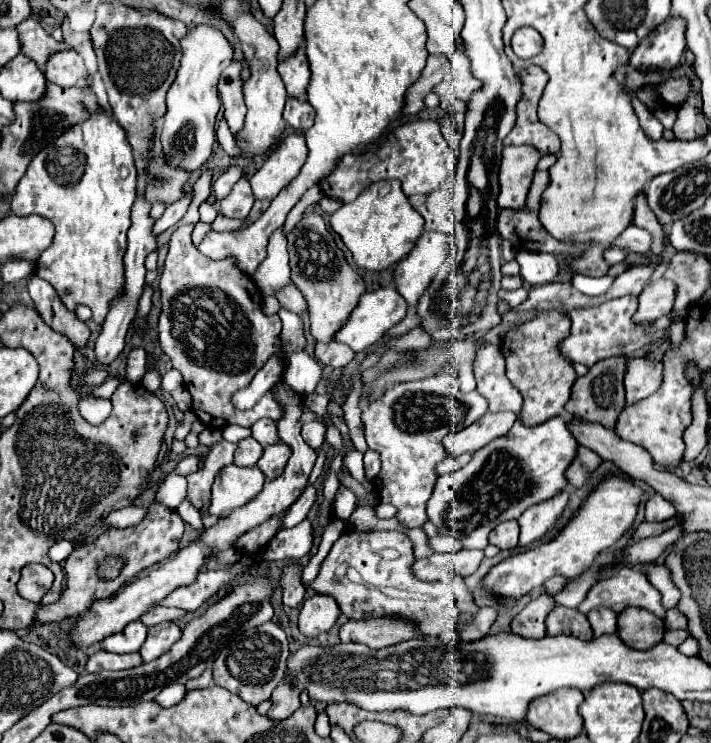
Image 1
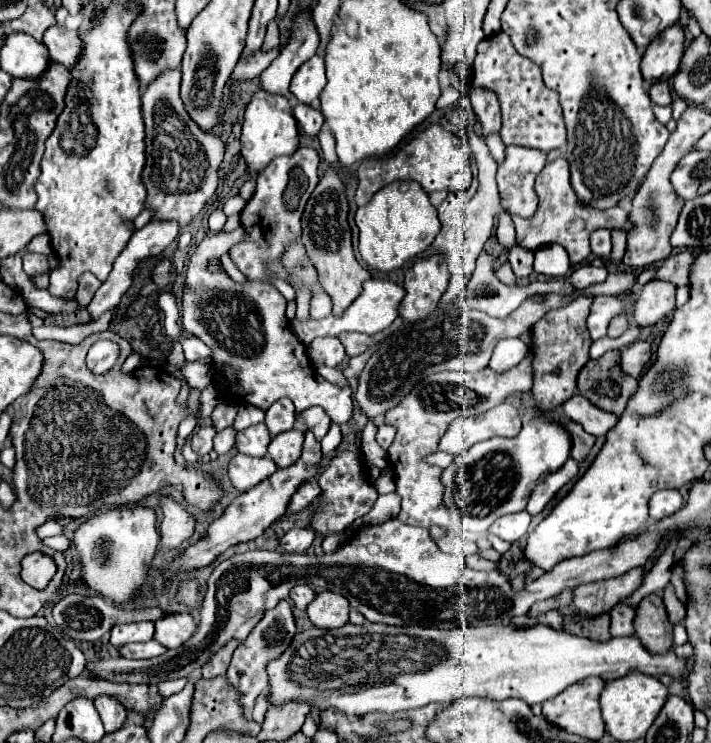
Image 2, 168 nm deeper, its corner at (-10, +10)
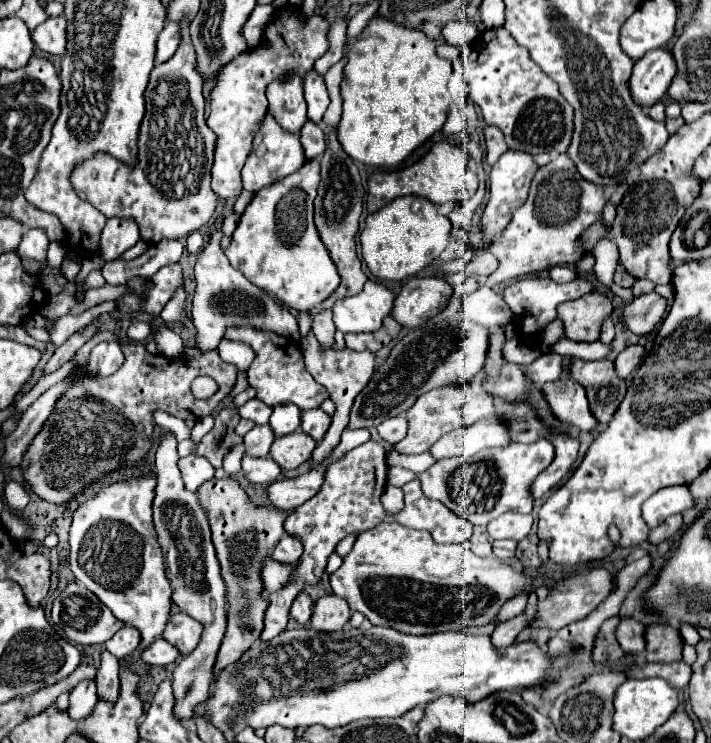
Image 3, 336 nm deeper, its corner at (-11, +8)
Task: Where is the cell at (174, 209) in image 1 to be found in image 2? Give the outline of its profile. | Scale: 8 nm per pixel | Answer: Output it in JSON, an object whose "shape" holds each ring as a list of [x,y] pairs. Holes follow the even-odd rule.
{"shape":[[[148,222],[144,228],[140,228],[140,230],[136,230],[136,232],[132,234],[132,238],[130,238],[130,242],[126,244],[126,248],[124,248],[124,250],[120,252],[120,256],[114,260],[112,272],[110,272],[108,278],[102,282],[102,286],[98,288],[94,300],[92,300],[90,306],[88,306],[88,312],[90,312],[92,320],[100,318],[100,314],[104,314],[108,308],[114,308],[114,306],[120,304],[122,296],[124,296],[124,294],[130,290],[130,286],[132,286],[132,274],[134,274],[136,266],[138,266],[142,260],[146,260],[146,258],[152,258],[152,256],[162,254],[162,252],[178,238],[178,230],[180,230],[178,222]]]}

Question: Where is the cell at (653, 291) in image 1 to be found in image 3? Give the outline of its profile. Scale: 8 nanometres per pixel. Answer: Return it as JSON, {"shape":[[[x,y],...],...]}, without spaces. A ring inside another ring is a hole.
{"shape":[[[655,292],[637,296],[637,298],[633,298],[633,302],[629,302],[623,308],[625,326],[637,336],[645,336],[657,324],[661,324],[661,320],[665,318],[665,308],[667,308],[665,298],[661,298]]]}

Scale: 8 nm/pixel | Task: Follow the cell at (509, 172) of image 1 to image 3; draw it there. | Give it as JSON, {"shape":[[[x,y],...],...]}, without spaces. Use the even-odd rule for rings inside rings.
{"shape":[[[507,150],[495,162],[495,166],[491,170],[489,202],[487,202],[487,208],[483,208],[483,214],[481,214],[481,232],[483,232],[485,242],[491,242],[495,236],[499,236],[499,232],[503,232],[503,228],[507,228],[507,224],[511,222],[513,210],[527,200],[529,184],[531,184],[531,178],[533,178],[535,170],[537,170],[537,164],[533,162],[533,158],[527,152]]]}

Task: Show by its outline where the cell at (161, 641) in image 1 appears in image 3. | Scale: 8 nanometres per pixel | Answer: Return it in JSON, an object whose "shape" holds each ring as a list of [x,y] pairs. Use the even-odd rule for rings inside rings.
{"shape":[[[179,612],[179,614],[173,614],[167,628],[165,628],[165,634],[163,638],[173,644],[183,656],[189,654],[201,640],[201,624],[197,620],[193,620],[191,616],[187,616],[185,612]]]}

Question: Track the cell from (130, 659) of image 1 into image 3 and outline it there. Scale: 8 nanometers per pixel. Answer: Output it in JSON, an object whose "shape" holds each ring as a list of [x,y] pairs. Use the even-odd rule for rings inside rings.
{"shape":[[[159,638],[159,640],[155,640],[155,642],[141,654],[141,658],[143,658],[147,664],[151,664],[151,666],[169,666],[169,664],[177,662],[179,650],[177,650],[175,646],[171,646],[171,644],[167,644],[167,640]]]}

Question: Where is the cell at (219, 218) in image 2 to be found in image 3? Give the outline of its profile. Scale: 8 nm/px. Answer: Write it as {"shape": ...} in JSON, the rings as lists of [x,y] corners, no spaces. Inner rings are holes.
{"shape":[[[217,230],[209,244],[199,252],[197,264],[195,264],[195,294],[193,294],[193,324],[197,328],[197,348],[201,350],[213,350],[219,346],[219,342],[225,336],[225,330],[231,326],[251,326],[267,332],[275,332],[279,336],[287,336],[291,340],[299,340],[297,330],[297,318],[281,304],[275,302],[275,298],[251,284],[239,270],[235,270],[227,256],[223,254],[219,240],[221,230]]]}

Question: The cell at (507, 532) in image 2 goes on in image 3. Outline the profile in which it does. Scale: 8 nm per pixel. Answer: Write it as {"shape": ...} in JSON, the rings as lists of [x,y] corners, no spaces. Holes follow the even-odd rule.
{"shape":[[[507,512],[495,520],[491,520],[491,524],[487,524],[487,532],[491,538],[511,538],[511,540],[523,540],[529,530],[531,530],[533,518],[519,514],[519,512]]]}

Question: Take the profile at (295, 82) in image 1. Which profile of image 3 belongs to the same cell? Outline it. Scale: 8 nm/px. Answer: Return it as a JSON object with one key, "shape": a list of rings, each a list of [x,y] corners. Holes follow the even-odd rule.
{"shape":[[[311,70],[311,72],[305,76],[303,90],[305,90],[307,106],[309,106],[309,112],[307,112],[309,120],[315,122],[315,124],[321,124],[321,122],[323,122],[323,114],[325,114],[329,102],[331,102],[323,78],[321,78],[315,70]]]}

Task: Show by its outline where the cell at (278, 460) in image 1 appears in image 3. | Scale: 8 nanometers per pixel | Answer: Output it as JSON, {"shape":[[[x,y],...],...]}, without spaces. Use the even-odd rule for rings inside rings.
{"shape":[[[297,430],[283,438],[275,438],[271,446],[271,458],[281,466],[281,470],[293,470],[307,462],[315,450],[315,440],[305,432]]]}

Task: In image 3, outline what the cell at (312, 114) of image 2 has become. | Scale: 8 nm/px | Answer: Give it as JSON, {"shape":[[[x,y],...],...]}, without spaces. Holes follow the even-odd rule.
{"shape":[[[307,120],[299,136],[301,136],[301,144],[303,144],[307,160],[323,156],[327,144],[325,144],[325,132],[321,130],[321,126],[317,126],[311,120]]]}

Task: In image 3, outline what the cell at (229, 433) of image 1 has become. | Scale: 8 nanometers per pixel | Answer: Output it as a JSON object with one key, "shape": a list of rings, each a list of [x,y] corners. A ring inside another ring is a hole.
{"shape":[[[251,398],[239,408],[239,414],[241,414],[241,418],[253,420],[255,424],[267,424],[271,416],[271,408],[267,404],[263,404],[261,400]]]}

